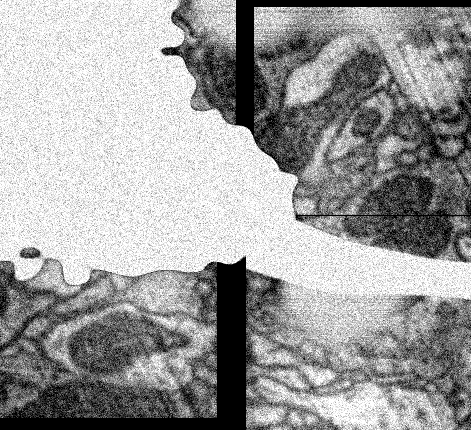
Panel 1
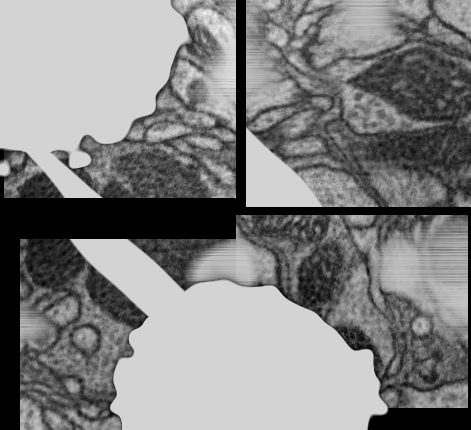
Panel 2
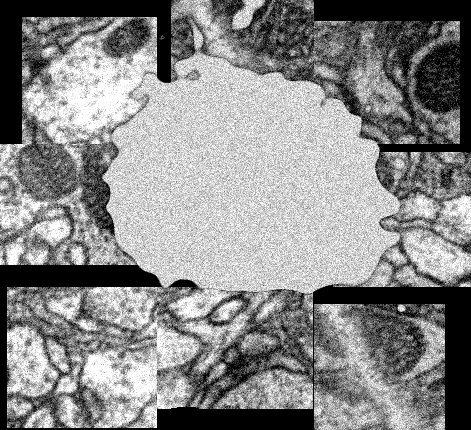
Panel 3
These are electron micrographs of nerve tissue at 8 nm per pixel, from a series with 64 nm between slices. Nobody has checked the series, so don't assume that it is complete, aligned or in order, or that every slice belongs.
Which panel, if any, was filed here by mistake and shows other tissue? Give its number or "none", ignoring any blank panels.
none

